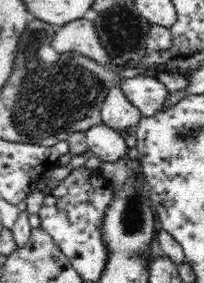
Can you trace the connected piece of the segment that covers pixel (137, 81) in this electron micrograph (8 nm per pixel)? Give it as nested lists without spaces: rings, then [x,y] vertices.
[[[146,74],[124,78],[118,86],[143,117],[151,117],[159,113],[169,95],[164,83],[161,83],[157,77],[146,76]]]

